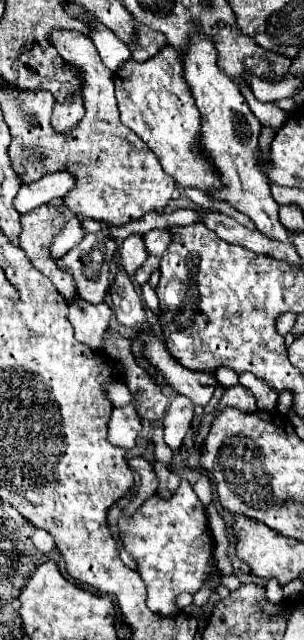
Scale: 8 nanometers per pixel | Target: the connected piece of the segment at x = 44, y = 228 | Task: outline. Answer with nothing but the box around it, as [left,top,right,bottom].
[20,204,80,303]

